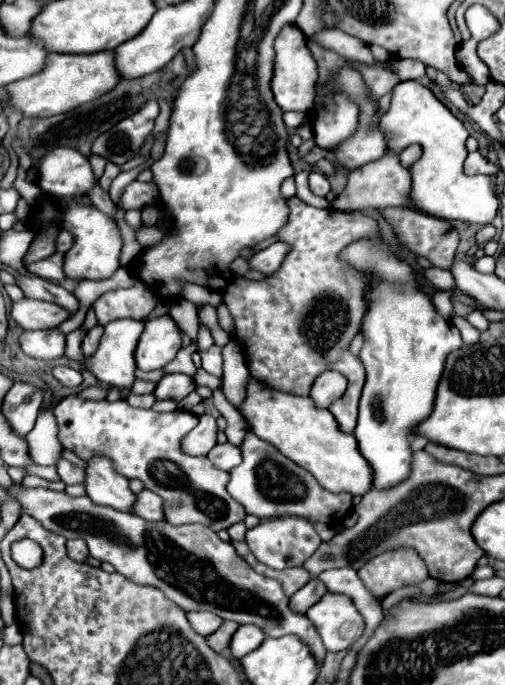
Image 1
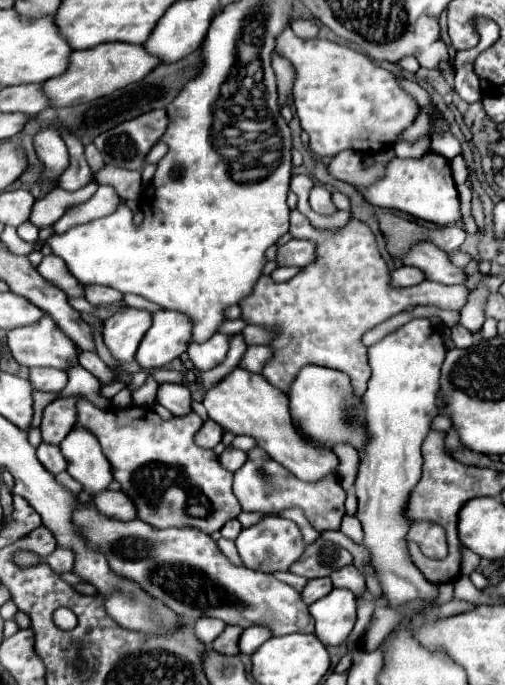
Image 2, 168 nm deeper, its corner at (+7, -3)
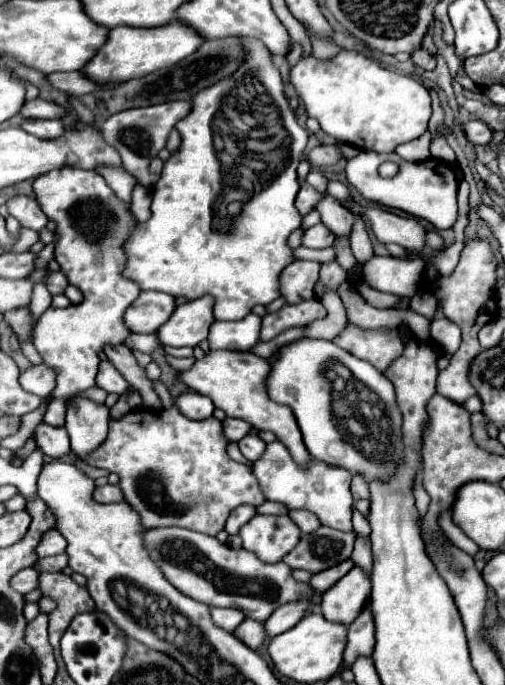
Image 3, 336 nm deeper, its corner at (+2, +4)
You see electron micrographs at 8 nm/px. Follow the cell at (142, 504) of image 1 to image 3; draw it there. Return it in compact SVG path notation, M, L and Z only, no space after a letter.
M104 485L94 489L94 499L98 503L118 503L118 501L124 501L124 495L118 485Z

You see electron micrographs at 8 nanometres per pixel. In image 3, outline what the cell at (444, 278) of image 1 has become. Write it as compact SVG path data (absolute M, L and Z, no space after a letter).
M372 257L364 263L364 281L384 293L412 297L418 289L424 271L422 259L396 259L396 257Z

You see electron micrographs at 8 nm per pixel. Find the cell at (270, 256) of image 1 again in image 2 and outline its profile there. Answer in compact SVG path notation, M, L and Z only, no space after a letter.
M293 238L277 252L279 266L305 266L315 260L315 244L311 240Z

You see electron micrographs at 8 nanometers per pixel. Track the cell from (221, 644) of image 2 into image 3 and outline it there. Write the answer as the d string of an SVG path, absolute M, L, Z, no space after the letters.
M244 619L236 629L234 629L234 635L244 643L244 645L250 645L250 649L256 649L258 645L264 643L264 633L262 633L262 623L258 621L250 621L250 619Z

